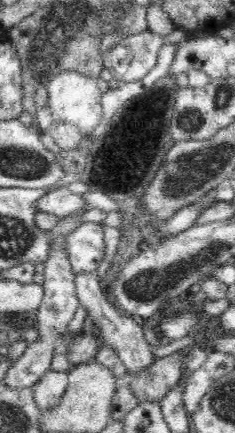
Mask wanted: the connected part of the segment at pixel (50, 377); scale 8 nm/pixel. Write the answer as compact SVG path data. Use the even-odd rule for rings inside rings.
M49 371L32 387L35 402L42 411L51 410L61 402L67 388L67 380L67 372Z

